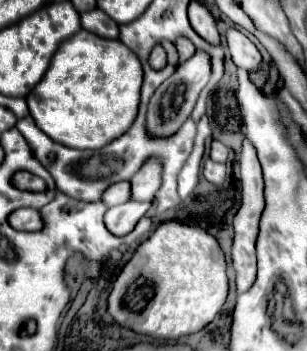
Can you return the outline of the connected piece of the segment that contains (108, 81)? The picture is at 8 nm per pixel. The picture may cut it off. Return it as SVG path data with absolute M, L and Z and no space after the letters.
M79 30L53 54L41 84L25 98L37 128L51 140L77 150L97 150L127 132L139 108L143 70L137 56L119 40Z

